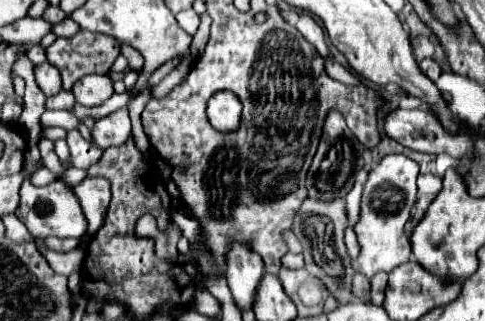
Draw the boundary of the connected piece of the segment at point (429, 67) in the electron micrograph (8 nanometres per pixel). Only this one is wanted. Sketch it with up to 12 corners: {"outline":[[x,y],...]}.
{"outline":[[423,59],[419,63],[431,81],[437,81],[441,69],[433,59]]}

